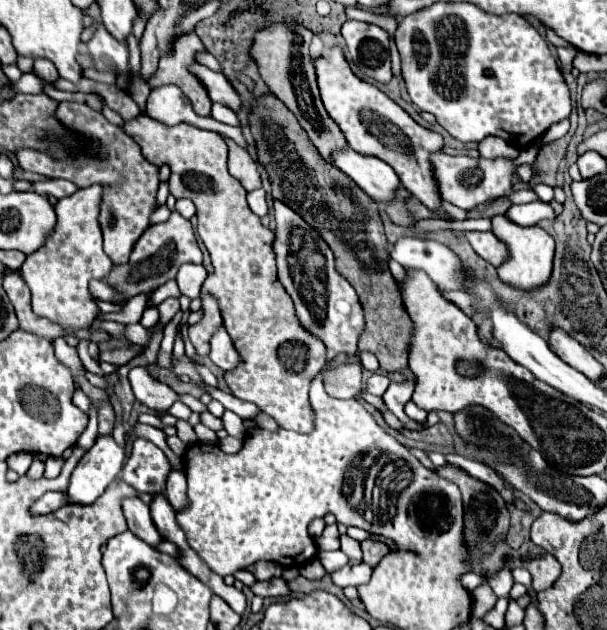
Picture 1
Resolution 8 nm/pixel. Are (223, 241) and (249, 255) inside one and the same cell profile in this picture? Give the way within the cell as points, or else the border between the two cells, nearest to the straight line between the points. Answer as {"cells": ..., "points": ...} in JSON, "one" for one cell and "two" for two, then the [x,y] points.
{"cells":"one","points":[[237,245]]}

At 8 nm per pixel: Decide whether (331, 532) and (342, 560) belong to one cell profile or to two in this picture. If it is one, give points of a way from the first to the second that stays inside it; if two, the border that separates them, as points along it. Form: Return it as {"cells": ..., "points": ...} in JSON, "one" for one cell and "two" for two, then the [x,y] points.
{"cells":"two","points":[[318,553],[337,551],[340,549]]}

